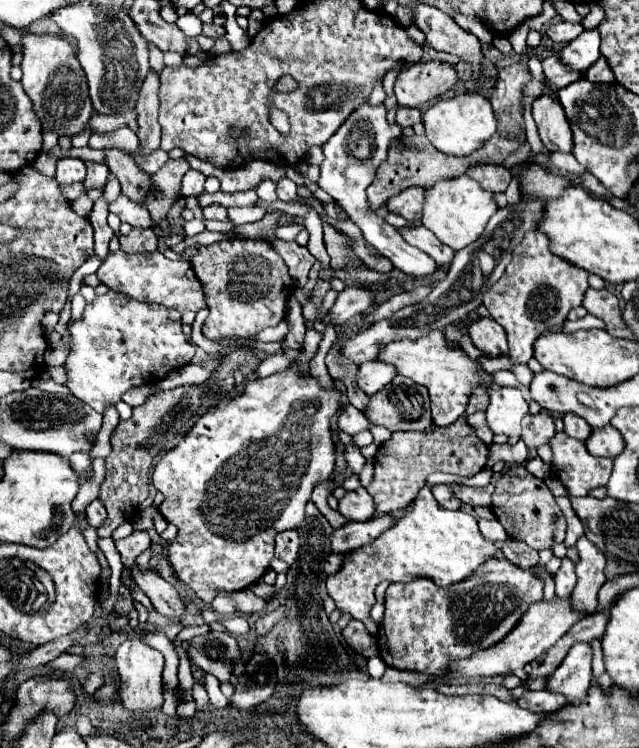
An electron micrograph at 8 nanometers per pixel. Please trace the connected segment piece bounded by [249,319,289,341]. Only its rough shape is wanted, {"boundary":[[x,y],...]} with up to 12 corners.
{"boundary":[[287,319],[267,327],[251,341],[283,341],[289,333]]}

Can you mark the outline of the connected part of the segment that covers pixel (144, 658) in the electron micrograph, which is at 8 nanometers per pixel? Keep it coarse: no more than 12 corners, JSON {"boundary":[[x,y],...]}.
{"boundary":[[127,637],[117,649],[121,701],[139,715],[163,705],[163,655]]}

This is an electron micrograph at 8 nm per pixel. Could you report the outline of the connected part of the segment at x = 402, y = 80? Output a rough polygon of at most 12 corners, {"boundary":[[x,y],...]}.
{"boundary":[[453,63],[407,65],[395,81],[401,107],[423,107],[459,79]]}

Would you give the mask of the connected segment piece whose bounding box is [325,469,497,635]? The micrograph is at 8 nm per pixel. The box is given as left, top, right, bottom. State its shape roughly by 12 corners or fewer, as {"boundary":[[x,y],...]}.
{"boundary":[[430,474],[407,513],[347,553],[327,577],[337,609],[377,635],[369,617],[381,581],[463,581],[497,549],[477,519],[441,507]]}

